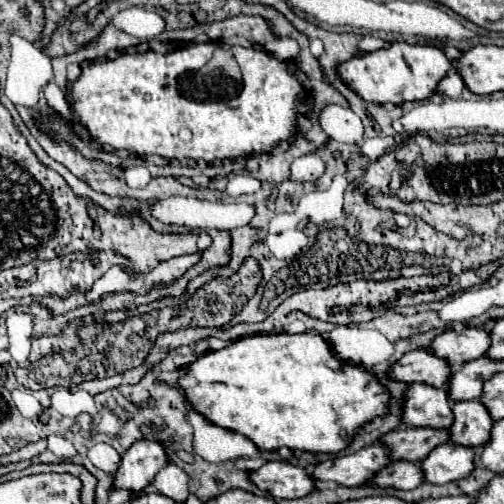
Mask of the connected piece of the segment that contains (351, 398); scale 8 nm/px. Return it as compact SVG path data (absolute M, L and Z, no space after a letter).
M318 333L248 335L220 351L198 355L182 369L184 375L178 379L178 387L184 391L192 409L208 423L248 437L260 451L288 447L310 453L338 453L352 441L356 427L386 413L390 399L384 387L368 371L348 367L344 361L336 359L330 345Z

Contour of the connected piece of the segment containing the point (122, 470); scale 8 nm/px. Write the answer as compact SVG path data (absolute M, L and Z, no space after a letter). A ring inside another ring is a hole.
M136 441L124 455L114 473L114 489L130 489L140 493L154 475L168 465L164 447L156 441Z

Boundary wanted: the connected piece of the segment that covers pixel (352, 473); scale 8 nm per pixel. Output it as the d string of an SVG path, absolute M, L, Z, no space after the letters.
M374 443L352 455L322 461L322 463L314 465L310 475L316 481L334 481L342 487L358 487L358 485L370 481L374 477L374 473L378 473L380 469L384 469L390 463L392 461L388 457L388 451L382 445Z

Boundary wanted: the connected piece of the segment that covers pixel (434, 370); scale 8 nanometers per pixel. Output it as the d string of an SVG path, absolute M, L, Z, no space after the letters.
M416 349L402 355L388 371L388 379L402 383L426 383L436 389L444 389L450 377L450 365L444 359L434 357L428 349Z

